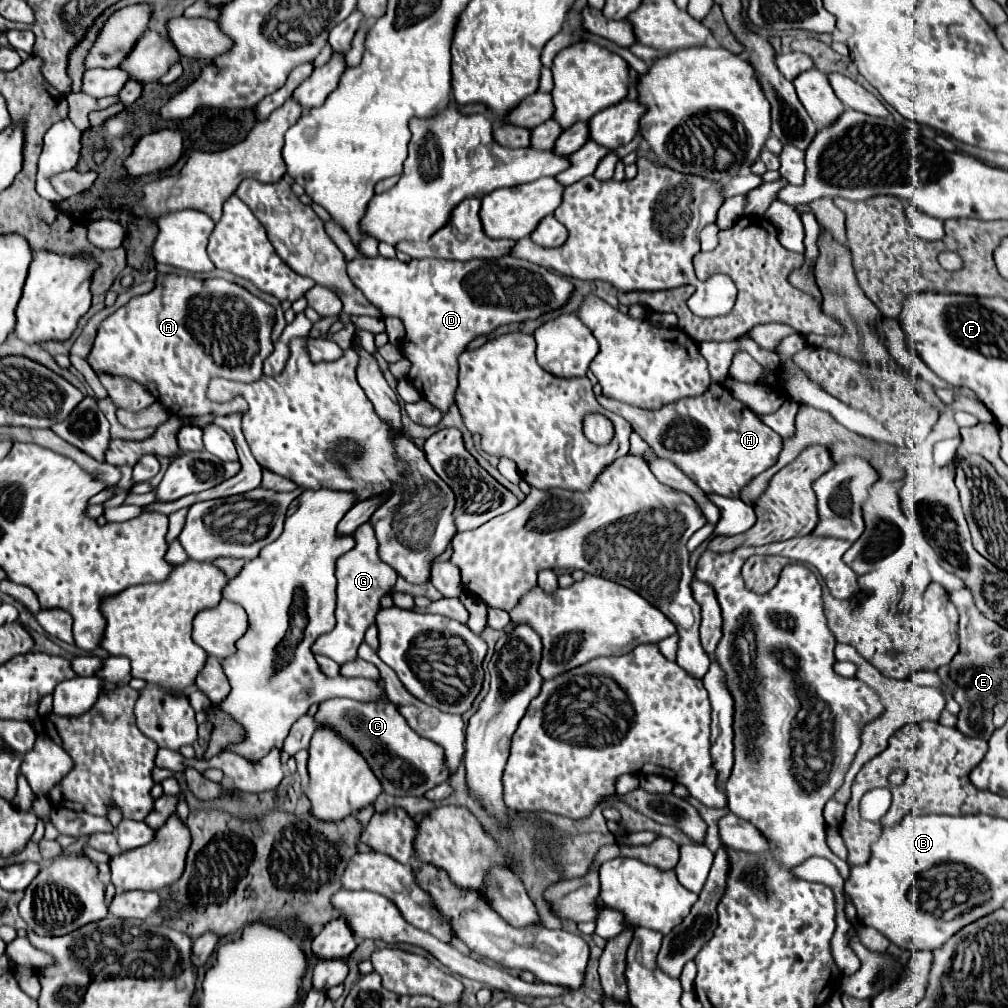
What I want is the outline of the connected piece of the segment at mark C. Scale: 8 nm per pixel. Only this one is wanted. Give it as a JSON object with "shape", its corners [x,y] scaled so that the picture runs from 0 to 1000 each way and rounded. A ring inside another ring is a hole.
{"shape":[[[325,693],[317,697],[313,717],[325,717],[333,721],[341,733],[345,733],[367,757],[369,765],[381,779],[385,789],[413,789],[419,791],[423,785],[446,773],[446,763],[440,759],[440,743],[431,735],[413,729],[403,713],[393,705],[391,697],[353,697],[351,693]]]}

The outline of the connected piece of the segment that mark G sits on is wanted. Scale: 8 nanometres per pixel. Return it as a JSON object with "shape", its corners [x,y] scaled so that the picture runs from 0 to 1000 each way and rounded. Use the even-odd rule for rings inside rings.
{"shape":[[[367,519],[357,521],[349,529],[353,543],[347,545],[343,551],[339,551],[333,559],[333,574],[335,574],[335,600],[333,600],[333,622],[317,630],[313,638],[310,640],[312,650],[321,650],[333,656],[335,660],[341,660],[345,656],[353,654],[353,646],[357,638],[361,636],[363,624],[371,618],[373,608],[377,606],[377,594],[379,590],[387,588],[393,578],[393,566],[389,566],[377,553],[375,553],[375,537],[369,527]]]}

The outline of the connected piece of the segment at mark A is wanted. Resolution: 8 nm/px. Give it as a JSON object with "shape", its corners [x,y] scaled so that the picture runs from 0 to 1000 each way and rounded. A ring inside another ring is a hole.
{"shape":[[[161,273],[155,275],[155,285],[139,295],[131,295],[117,311],[105,314],[97,326],[95,342],[89,352],[89,362],[95,370],[117,372],[131,376],[145,384],[157,400],[167,404],[173,414],[200,414],[200,412],[228,412],[226,402],[210,400],[204,394],[206,378],[222,374],[230,378],[250,380],[258,376],[260,360],[270,350],[268,330],[272,324],[272,305],[256,297],[242,285],[224,277],[192,277],[185,273]]]}

